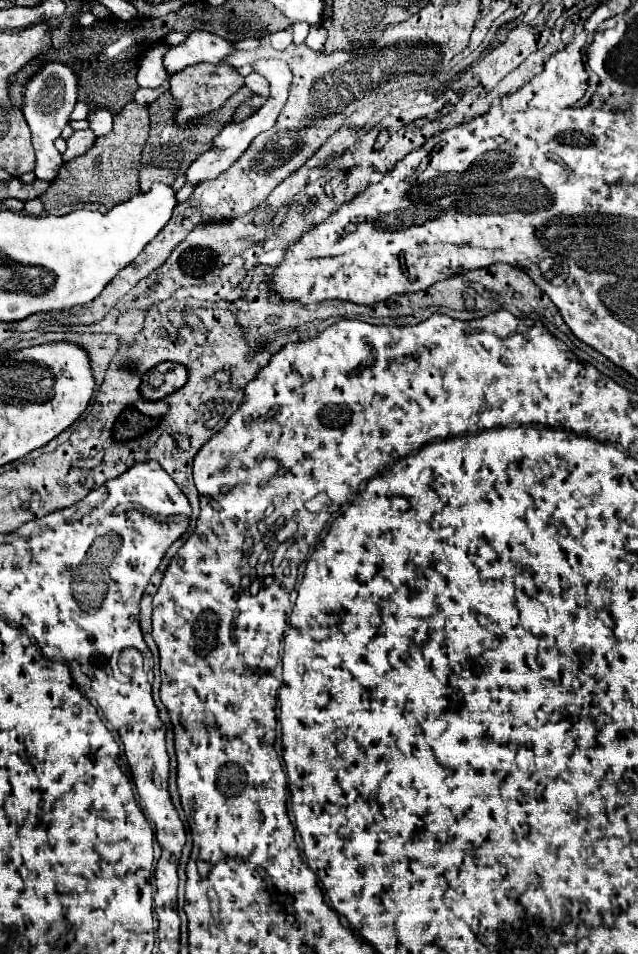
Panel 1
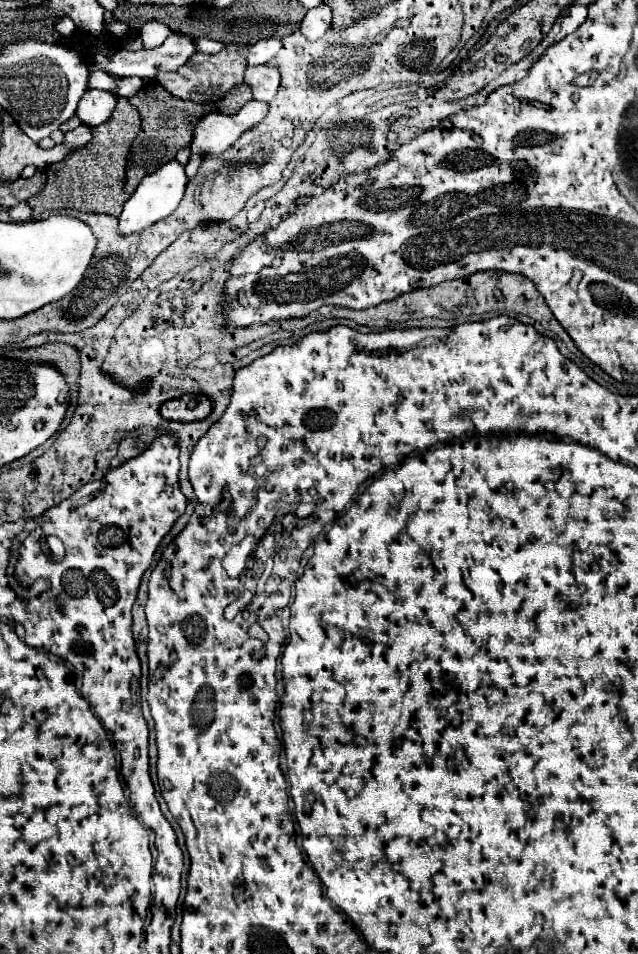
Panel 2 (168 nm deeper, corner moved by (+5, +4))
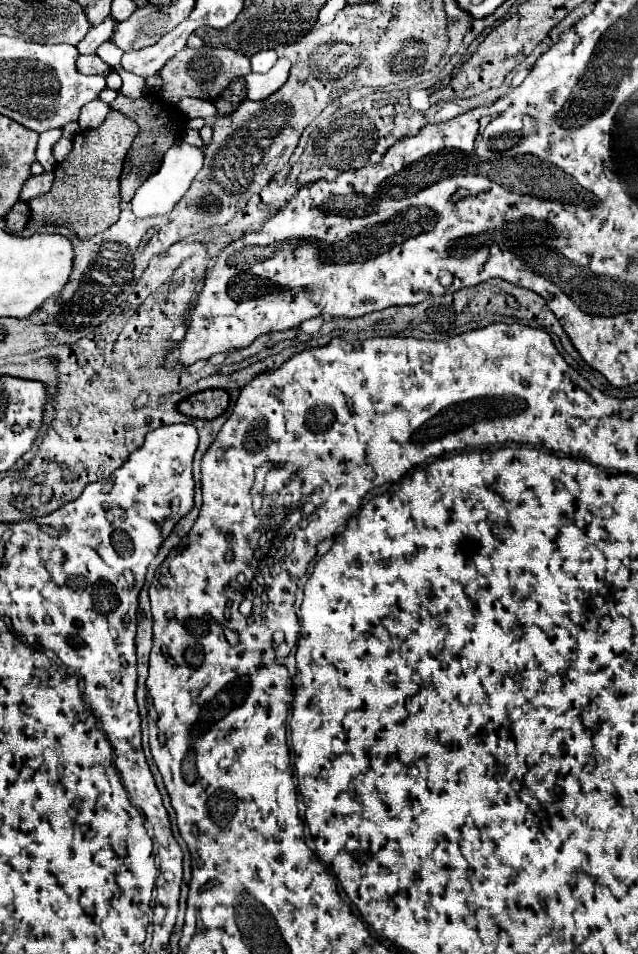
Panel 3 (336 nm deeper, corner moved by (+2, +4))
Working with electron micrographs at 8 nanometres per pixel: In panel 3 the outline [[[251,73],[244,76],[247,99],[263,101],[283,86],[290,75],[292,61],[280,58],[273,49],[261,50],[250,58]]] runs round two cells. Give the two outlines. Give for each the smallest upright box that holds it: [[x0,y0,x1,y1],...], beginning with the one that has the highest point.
[[250,49,279,74],[244,58,292,101]]

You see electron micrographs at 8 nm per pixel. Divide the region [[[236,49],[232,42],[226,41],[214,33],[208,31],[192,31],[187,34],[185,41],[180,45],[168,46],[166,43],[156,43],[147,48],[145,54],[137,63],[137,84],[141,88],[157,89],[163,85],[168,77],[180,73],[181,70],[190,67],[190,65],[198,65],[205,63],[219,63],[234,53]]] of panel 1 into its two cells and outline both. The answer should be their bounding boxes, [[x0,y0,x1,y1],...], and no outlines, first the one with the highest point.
[[162,30,235,77],[137,43,168,89]]

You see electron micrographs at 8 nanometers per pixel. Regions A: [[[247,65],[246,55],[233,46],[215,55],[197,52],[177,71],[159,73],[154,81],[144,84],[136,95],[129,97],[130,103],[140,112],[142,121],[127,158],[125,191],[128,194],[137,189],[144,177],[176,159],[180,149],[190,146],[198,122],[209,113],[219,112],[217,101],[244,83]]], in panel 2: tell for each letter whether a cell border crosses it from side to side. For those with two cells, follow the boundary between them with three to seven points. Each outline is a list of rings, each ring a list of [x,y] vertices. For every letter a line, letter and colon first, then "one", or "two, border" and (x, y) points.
A: two, border (154, 81), (161, 84), (177, 98), (194, 102), (213, 102), (216, 104)

